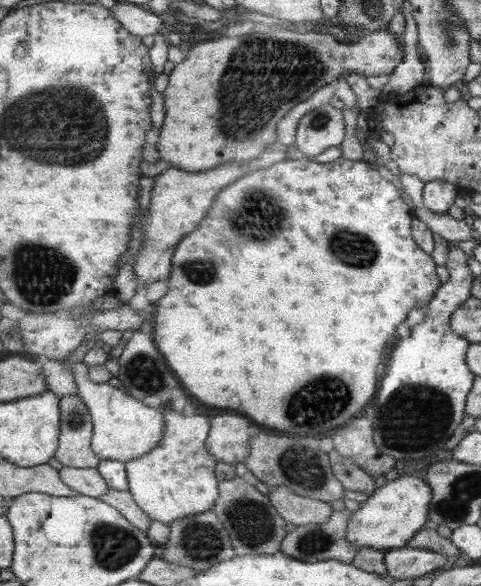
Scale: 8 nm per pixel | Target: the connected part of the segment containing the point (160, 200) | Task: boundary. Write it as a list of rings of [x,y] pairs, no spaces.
[[[226,162],[205,172],[189,172],[179,168],[167,168],[154,177],[155,188],[152,194],[150,218],[146,228],[146,239],[139,253],[134,269],[139,285],[148,285],[163,278],[170,278],[173,270],[173,255],[180,242],[199,228],[209,210],[227,184],[241,178],[243,166],[237,162]]]

